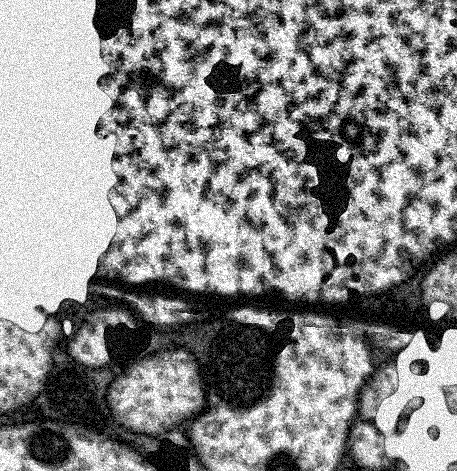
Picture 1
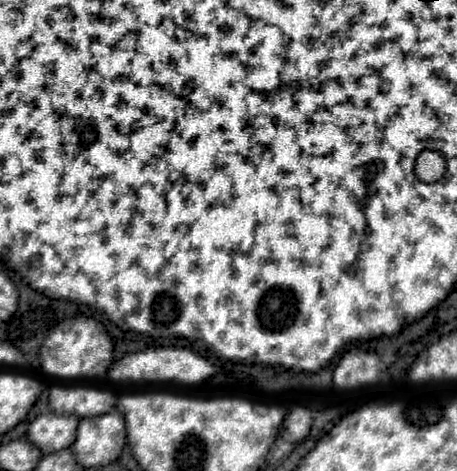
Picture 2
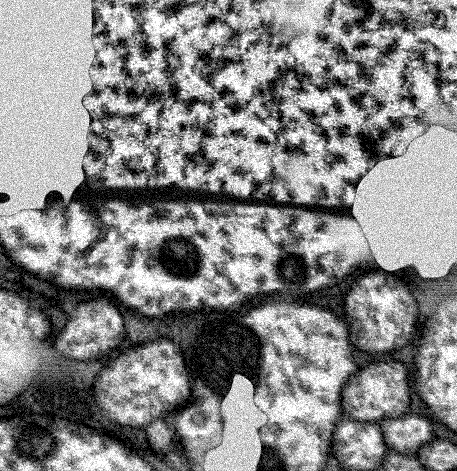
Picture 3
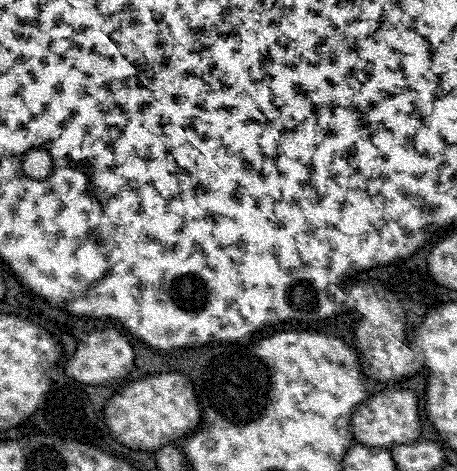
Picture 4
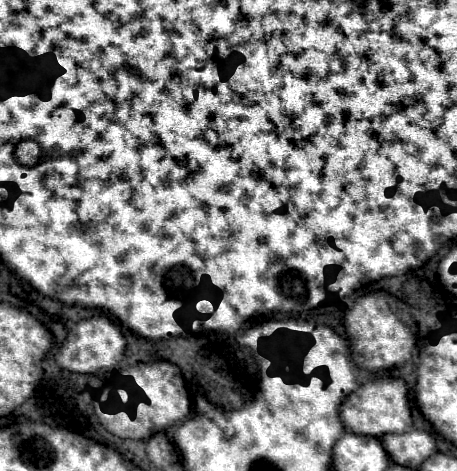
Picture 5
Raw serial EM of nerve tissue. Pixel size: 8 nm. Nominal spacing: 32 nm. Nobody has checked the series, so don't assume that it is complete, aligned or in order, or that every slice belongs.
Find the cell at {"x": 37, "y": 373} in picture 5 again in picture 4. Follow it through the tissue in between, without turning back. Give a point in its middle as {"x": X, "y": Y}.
{"x": 1, "y": 376}

